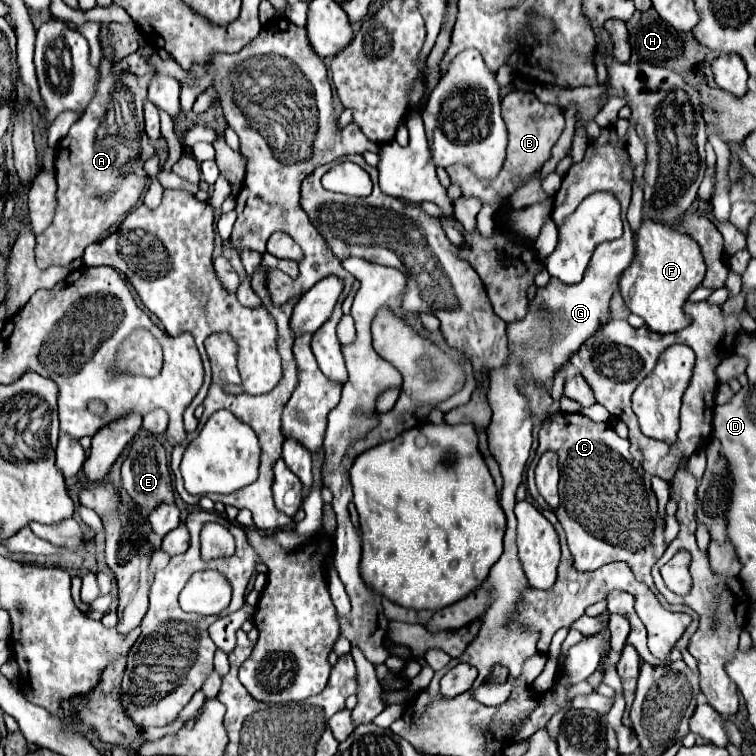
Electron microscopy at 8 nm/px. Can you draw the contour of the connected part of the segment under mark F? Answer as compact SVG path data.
M643 220L637 236L635 236L635 260L623 272L619 290L627 304L627 308L641 316L649 330L657 334L677 332L691 324L691 318L683 312L683 304L687 302L689 294L701 286L706 273L699 244L665 224L657 224L651 220Z

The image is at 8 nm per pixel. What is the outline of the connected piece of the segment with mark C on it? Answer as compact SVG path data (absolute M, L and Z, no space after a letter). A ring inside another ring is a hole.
M557 412L549 418L545 418L541 430L539 430L539 448L537 456L533 460L533 468L541 454L545 450L553 450L559 456L559 498L561 504L555 508L555 514L559 522L565 528L567 534L567 544L575 560L577 570L597 570L601 564L609 564L613 560L625 562L637 580L647 584L651 592L655 592L655 584L651 578L651 566L655 560L659 560L667 548L663 540L663 530L665 530L665 520L657 512L657 498L651 490L651 480L641 468L641 464L631 456L629 452L629 440L619 438L617 432L613 430L611 424L597 424L585 414L569 414L569 412ZM605 532L615 532L615 538L607 538Z

